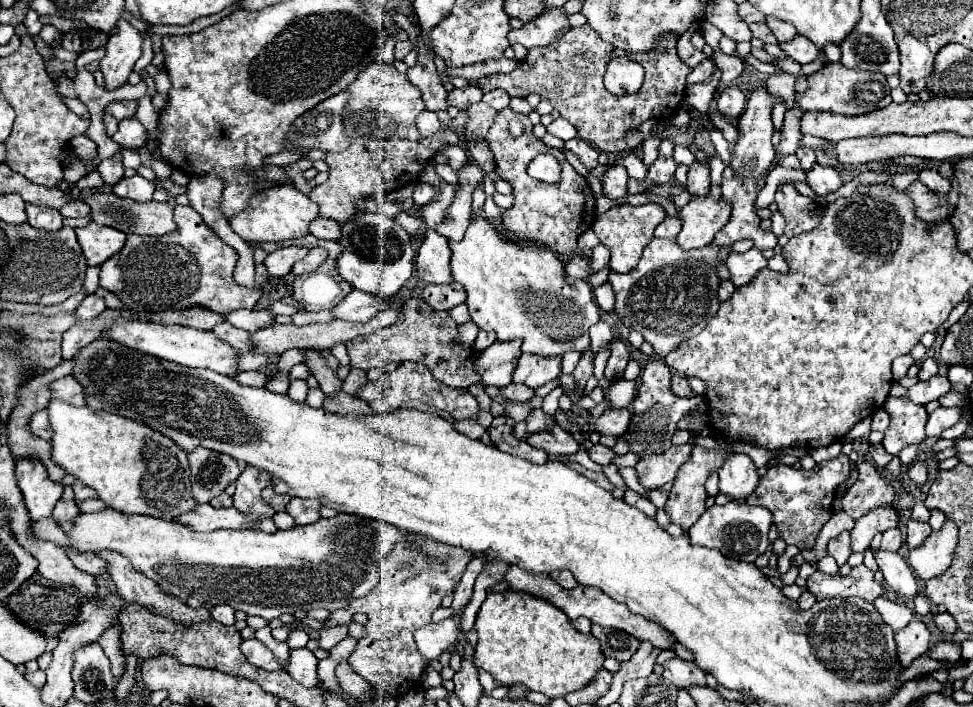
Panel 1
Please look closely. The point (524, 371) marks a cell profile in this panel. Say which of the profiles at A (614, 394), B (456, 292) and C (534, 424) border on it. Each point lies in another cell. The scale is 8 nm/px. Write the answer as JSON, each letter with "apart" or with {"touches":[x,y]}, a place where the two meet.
{"A":"apart","B":"apart","C":"apart"}

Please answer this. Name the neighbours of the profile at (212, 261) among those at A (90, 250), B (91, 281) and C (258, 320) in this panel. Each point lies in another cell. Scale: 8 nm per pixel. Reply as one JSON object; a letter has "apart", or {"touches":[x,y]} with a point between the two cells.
{"A":{"touches":[116,253]},"B":{"touches":[99,276]},"C":{"touches":[238,309]}}

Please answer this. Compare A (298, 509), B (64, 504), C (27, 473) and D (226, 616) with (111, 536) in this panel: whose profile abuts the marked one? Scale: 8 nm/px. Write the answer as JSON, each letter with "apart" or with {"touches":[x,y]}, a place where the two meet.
{"A":{"touches":[310,523]},"B":{"touches":[61,528]},"C":{"touches":[42,518]},"D":{"touches":[226,604]}}

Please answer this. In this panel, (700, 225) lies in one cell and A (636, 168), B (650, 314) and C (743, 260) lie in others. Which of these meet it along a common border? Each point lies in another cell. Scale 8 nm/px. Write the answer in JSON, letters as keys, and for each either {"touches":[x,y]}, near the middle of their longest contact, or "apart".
{"A":"apart","B":{"touches":[690,249]},"C":"apart"}

